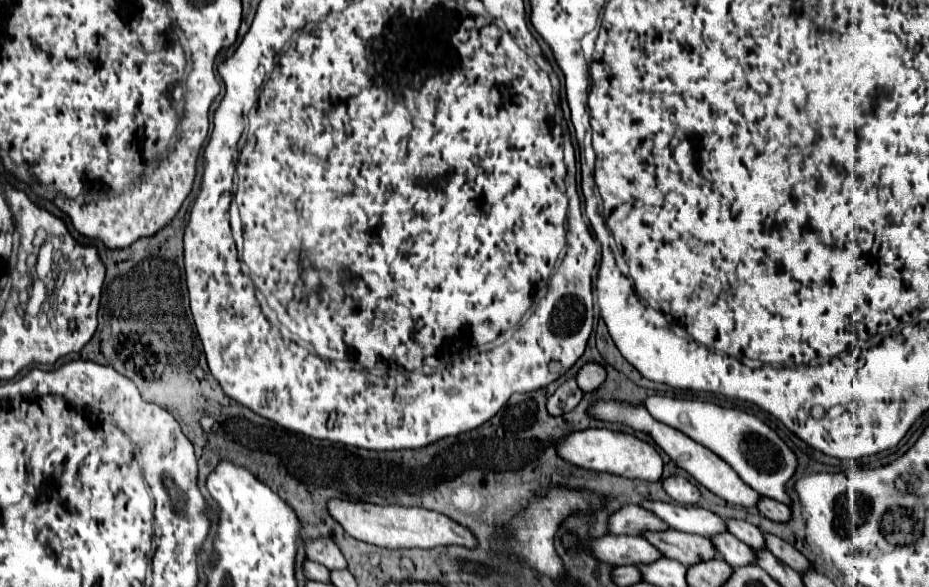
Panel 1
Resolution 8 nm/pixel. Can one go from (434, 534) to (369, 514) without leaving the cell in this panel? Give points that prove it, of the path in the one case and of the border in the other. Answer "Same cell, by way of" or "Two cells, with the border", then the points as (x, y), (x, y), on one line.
Same cell, by way of (402, 523)

